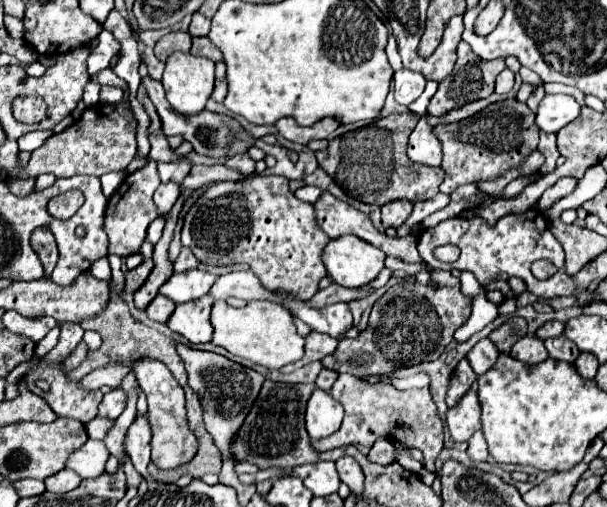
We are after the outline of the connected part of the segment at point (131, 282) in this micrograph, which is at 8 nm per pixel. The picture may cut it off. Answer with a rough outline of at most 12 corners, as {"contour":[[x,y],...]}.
{"contour":[[146,259],[126,271],[126,293],[138,291],[148,279],[154,261]]}

